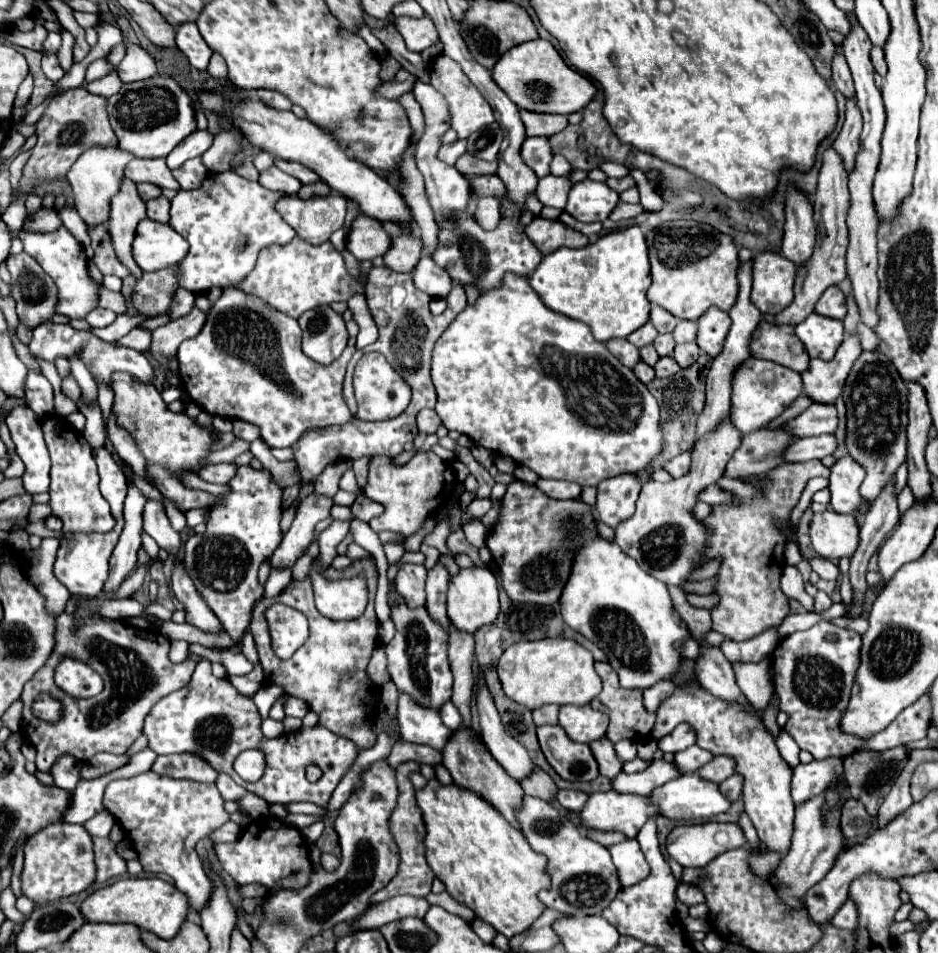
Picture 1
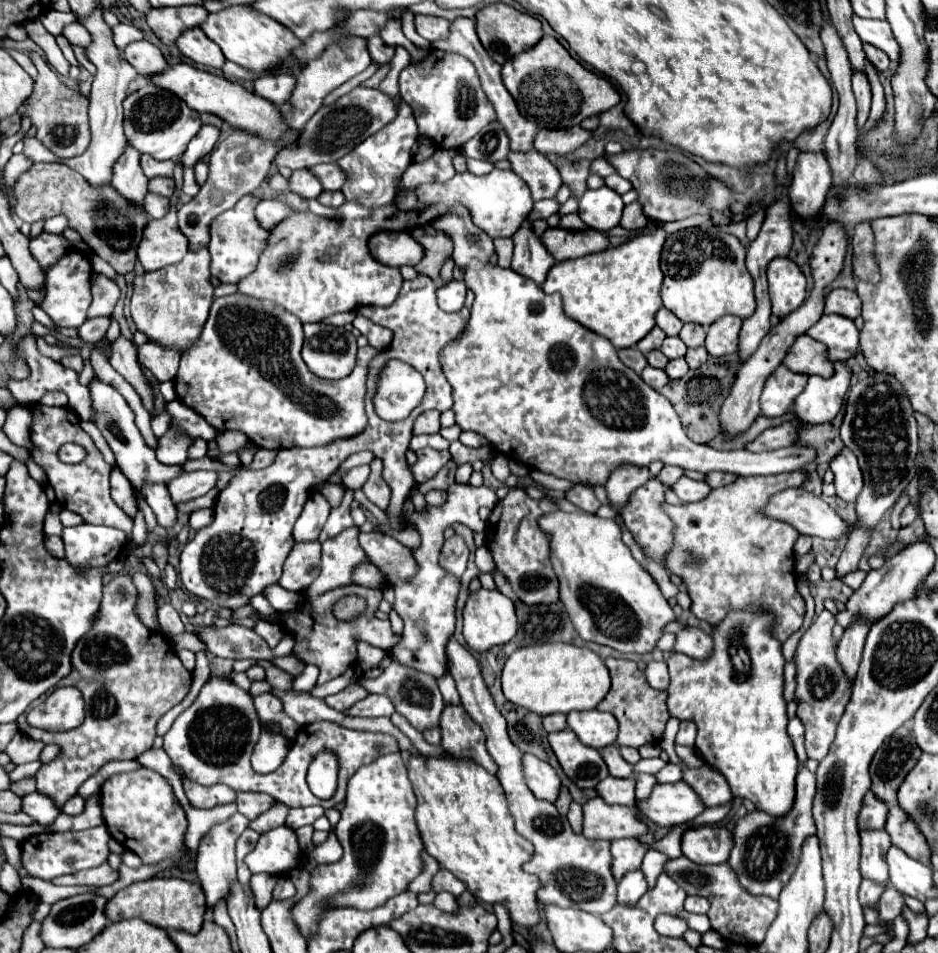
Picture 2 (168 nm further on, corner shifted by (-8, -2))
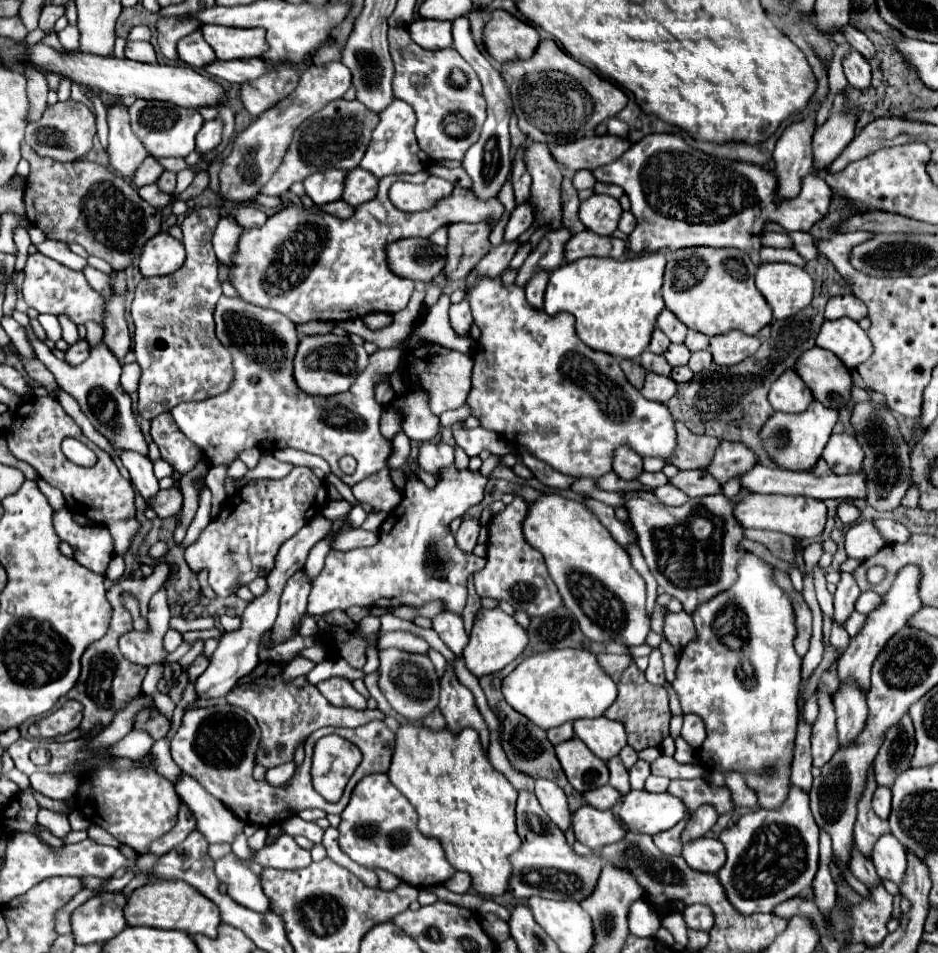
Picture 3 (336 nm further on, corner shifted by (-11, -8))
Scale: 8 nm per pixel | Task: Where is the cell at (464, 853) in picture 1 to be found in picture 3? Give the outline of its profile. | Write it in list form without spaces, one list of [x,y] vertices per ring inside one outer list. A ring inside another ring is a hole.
[[[404,721],[396,729],[388,777],[414,805],[418,813],[418,829],[426,833],[426,837],[440,839],[446,859],[454,865],[454,869],[468,873],[472,877],[472,887],[480,895],[502,895],[506,891],[506,879],[510,879],[510,863],[506,863],[506,859],[520,847],[518,833],[514,831],[514,807],[518,793],[512,783],[492,767],[480,743],[480,735],[470,727],[460,733],[452,733],[448,729],[432,731],[422,721]]]

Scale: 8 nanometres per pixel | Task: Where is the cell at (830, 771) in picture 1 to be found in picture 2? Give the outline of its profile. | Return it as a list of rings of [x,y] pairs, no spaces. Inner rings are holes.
[[[801,767],[797,773],[797,797],[793,811],[785,819],[773,819],[765,815],[763,811],[747,813],[743,819],[737,821],[733,835],[735,835],[735,847],[731,851],[729,863],[731,869],[735,869],[739,883],[755,893],[755,895],[767,895],[777,899],[783,885],[789,881],[791,873],[795,871],[795,865],[799,861],[801,843],[807,835],[815,833],[815,821],[811,815],[811,805],[817,793],[817,777],[807,767]]]

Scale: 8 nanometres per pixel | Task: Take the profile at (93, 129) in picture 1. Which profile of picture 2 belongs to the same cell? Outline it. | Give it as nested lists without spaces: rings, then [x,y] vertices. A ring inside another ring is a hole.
[[[31,55],[33,63],[39,69],[39,77],[35,81],[35,89],[33,93],[25,99],[25,103],[19,107],[19,115],[27,115],[33,125],[37,127],[35,137],[49,149],[55,153],[57,159],[71,159],[77,157],[79,153],[83,153],[91,141],[91,133],[89,133],[89,121],[87,121],[87,107],[89,107],[89,99],[85,95],[81,95],[75,89],[69,89],[53,69],[49,69],[49,65],[37,55]]]

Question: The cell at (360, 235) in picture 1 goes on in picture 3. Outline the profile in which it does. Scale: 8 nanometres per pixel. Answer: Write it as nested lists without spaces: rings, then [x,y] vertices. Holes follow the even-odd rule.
[[[400,239],[386,249],[390,269],[412,281],[430,281],[442,273],[446,265],[446,247],[438,247],[430,239]]]

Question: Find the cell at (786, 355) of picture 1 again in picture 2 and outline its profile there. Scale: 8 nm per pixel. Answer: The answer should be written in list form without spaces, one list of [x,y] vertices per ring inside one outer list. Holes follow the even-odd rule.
[[[799,335],[783,359],[783,365],[795,373],[831,377],[833,365],[825,357],[825,345],[811,339],[809,335]]]

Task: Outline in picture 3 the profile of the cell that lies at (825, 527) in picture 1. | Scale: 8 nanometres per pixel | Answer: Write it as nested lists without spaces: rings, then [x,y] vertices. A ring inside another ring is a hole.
[[[750,493],[742,497],[734,505],[734,519],[742,527],[752,527],[752,529],[770,529],[770,531],[782,531],[792,537],[804,539],[804,537],[816,537],[824,531],[826,523],[826,505],[820,499],[814,497],[786,497],[786,495],[760,495],[760,493]]]

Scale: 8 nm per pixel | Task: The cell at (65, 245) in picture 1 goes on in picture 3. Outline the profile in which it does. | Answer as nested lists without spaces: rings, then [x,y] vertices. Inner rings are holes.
[[[64,315],[58,317],[58,319],[60,319],[60,325],[62,325],[62,339],[64,339],[68,345],[78,343],[80,337],[78,337],[78,329],[76,329],[76,325],[70,323],[70,319],[66,319]]]

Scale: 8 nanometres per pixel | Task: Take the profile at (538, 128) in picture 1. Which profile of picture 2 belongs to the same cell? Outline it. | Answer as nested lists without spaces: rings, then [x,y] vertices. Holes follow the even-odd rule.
[[[573,125],[573,127],[565,127],[565,129],[541,129],[535,135],[533,147],[545,155],[551,155],[551,153],[563,155],[563,153],[571,153],[579,145],[583,145],[583,141],[587,141],[587,137],[591,137],[591,131],[585,131],[581,125]]]

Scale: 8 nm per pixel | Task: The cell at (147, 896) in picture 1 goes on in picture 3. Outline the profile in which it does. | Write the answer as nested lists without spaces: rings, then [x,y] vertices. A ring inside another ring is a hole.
[[[162,881],[138,887],[128,897],[126,921],[130,925],[146,925],[156,929],[182,929],[190,935],[204,933],[208,937],[218,935],[218,925],[222,923],[218,907],[186,881]]]

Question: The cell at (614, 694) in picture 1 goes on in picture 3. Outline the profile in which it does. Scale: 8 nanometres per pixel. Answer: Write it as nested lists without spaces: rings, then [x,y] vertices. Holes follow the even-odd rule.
[[[600,653],[598,655],[600,667],[610,673],[614,683],[618,685],[618,697],[616,701],[608,707],[604,713],[608,719],[620,721],[626,727],[628,733],[628,745],[634,747],[636,751],[642,751],[646,747],[658,747],[662,739],[668,735],[668,721],[672,717],[670,707],[668,707],[668,693],[660,685],[652,685],[646,681],[644,673],[636,667],[634,659],[628,655],[610,655],[610,653]]]

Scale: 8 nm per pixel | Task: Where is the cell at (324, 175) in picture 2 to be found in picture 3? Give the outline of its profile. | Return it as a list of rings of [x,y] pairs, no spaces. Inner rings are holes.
[[[356,167],[354,171],[350,171],[350,175],[346,179],[344,201],[356,207],[356,205],[362,205],[362,203],[374,199],[376,191],[378,191],[378,179],[370,171]]]

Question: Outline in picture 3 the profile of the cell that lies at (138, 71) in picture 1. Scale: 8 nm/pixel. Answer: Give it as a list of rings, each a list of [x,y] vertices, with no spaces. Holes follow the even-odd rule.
[[[128,41],[126,43],[126,57],[132,61],[156,63],[156,51],[150,41]]]

